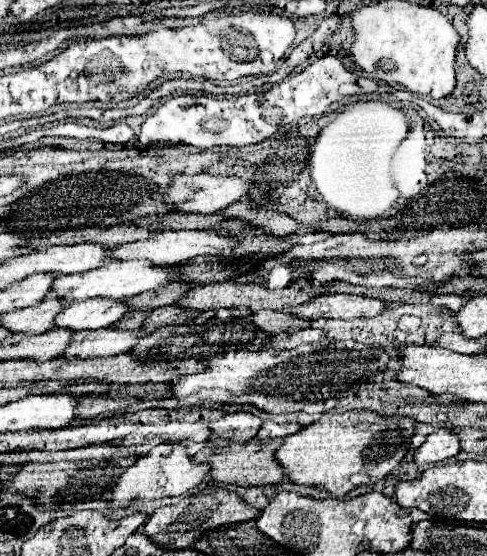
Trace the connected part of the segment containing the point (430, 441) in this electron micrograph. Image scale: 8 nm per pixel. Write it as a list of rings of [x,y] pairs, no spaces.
[[[439,429],[431,433],[425,443],[415,451],[413,461],[417,467],[429,465],[429,463],[439,463],[445,459],[451,459],[453,455],[459,453],[459,439],[455,433],[449,429]]]

